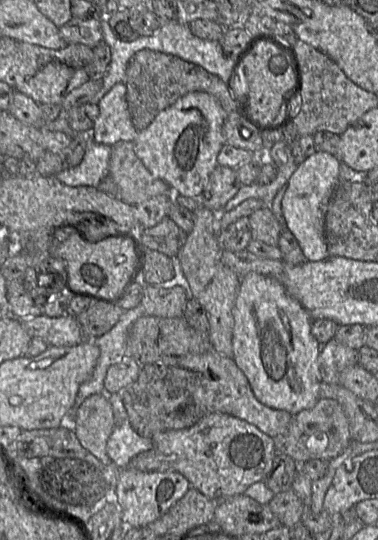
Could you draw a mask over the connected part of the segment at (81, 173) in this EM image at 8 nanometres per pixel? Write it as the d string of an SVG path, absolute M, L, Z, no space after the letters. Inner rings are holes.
M89 138L84 157L75 167L65 166L55 177L71 187L97 187L101 179L108 174L111 146L99 144Z

